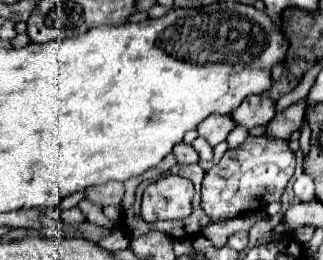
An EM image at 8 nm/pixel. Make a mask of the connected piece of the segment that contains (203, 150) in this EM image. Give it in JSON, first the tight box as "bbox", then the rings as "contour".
{"bbox":[192,137,212,161],"contour":[[[198,137],[198,139],[194,139],[192,147],[194,147],[194,149],[196,149],[196,153],[200,155],[200,159],[204,159],[204,161],[212,159],[212,147],[208,145],[208,141],[206,141],[204,137]]]}

